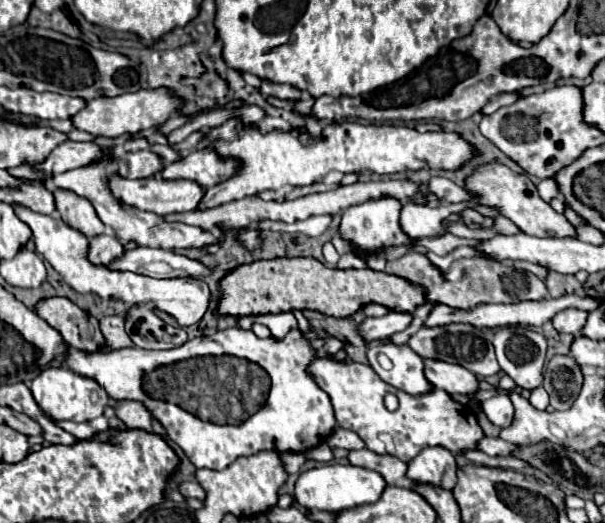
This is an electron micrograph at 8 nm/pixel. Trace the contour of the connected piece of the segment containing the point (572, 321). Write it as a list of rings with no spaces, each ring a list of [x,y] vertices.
[[[565,309],[559,311],[553,317],[553,325],[559,333],[571,333],[571,335],[579,335],[581,329],[585,327],[587,321],[587,311],[579,311],[579,309]]]

